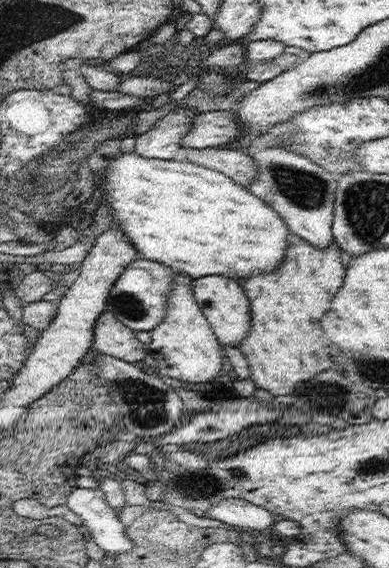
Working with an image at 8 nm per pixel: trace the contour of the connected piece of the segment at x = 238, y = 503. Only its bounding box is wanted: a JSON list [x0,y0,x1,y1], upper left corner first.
[210,498,277,535]

